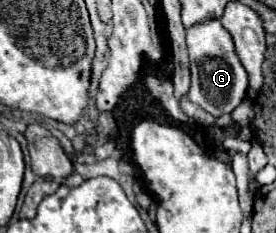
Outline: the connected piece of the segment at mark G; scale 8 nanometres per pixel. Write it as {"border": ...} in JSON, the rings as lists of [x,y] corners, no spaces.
{"border":[[[219,20],[199,22],[187,28],[187,48],[191,60],[191,88],[187,94],[189,100],[213,116],[233,112],[245,98],[247,72],[233,50],[231,34],[221,26]]]}

